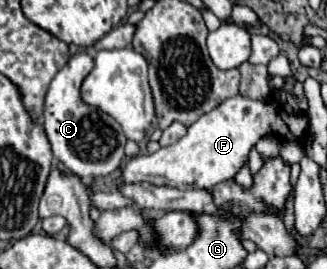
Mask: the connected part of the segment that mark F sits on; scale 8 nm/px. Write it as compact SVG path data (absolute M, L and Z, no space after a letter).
M236 95L192 123L188 133L178 143L160 147L150 155L132 157L122 171L122 181L148 181L152 185L168 185L178 189L212 189L220 181L234 179L236 173L248 165L248 153L260 141L260 137L272 133L284 143L302 145L302 139L306 139L308 133L308 123L306 113L288 113L274 97L268 97L268 101L252 101L250 97Z

